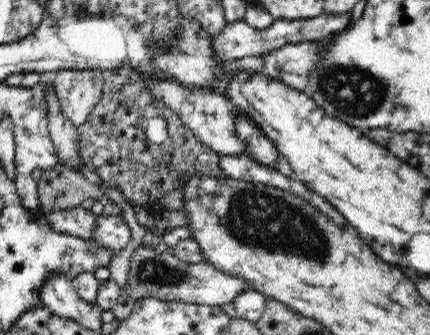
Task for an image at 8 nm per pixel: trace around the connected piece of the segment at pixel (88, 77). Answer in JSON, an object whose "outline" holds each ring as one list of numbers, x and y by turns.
{"outline":[[59,70,54,80,58,97,62,101,61,109,77,127,87,121,89,114,102,97,104,77,101,70]]}

